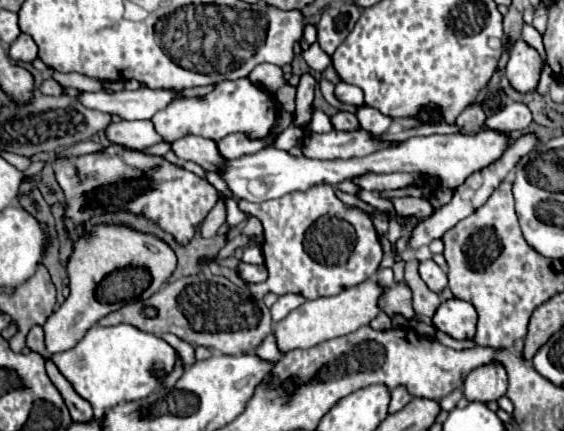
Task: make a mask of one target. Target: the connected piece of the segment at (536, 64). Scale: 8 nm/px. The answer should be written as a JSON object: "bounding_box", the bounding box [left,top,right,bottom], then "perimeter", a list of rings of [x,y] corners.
{"bounding_box":[506,38,542,92],"perimeter":[[[518,38],[512,46],[510,60],[506,64],[506,76],[518,92],[532,92],[538,86],[542,70],[542,58],[536,48]]]}

